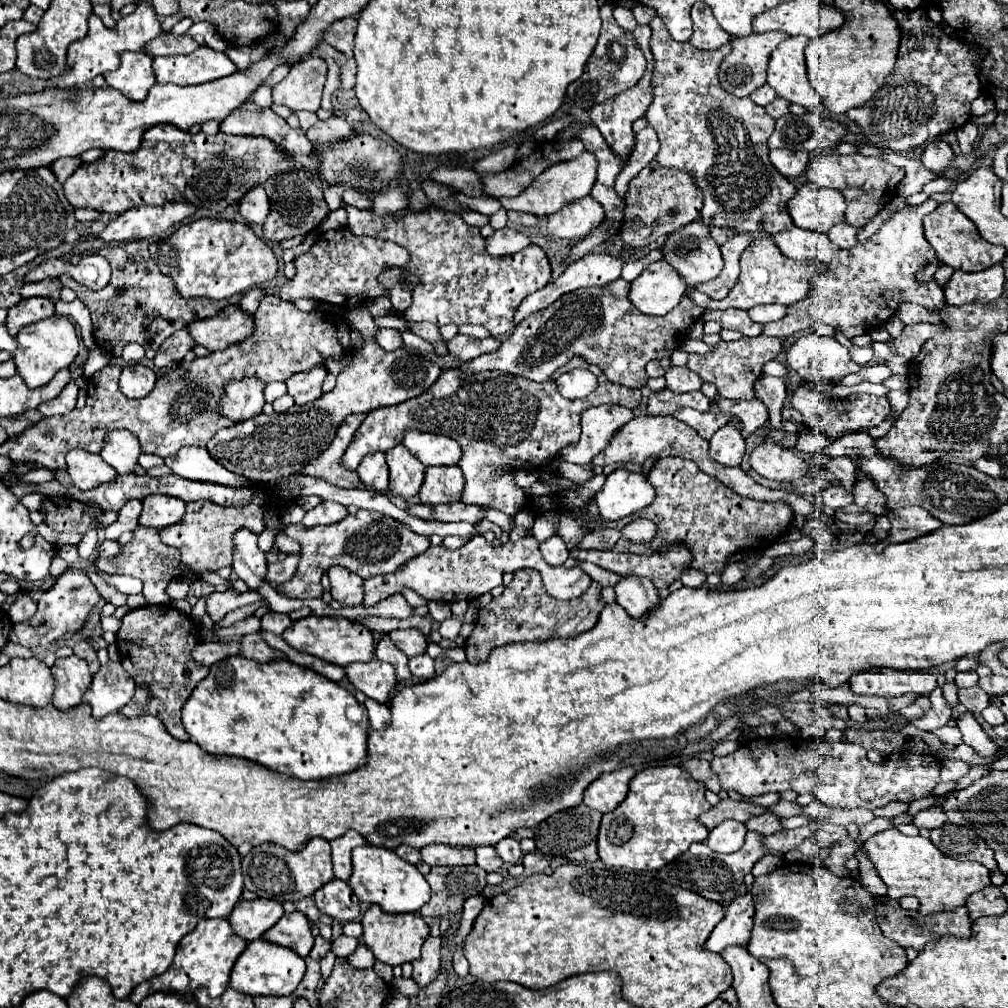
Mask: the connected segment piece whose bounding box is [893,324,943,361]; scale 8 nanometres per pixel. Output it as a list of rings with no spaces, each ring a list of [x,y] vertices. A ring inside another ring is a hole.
[[[915,324],[915,326],[905,326],[903,334],[893,340],[895,350],[899,356],[907,358],[908,361],[914,360],[917,350],[921,350],[923,342],[931,338],[933,334],[939,334],[943,326],[933,326],[933,324]]]

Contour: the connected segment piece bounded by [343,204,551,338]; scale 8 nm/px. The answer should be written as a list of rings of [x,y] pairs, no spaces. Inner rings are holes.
[[[343,204],[343,208],[347,210],[347,226],[353,234],[391,240],[409,252],[411,260],[403,270],[417,276],[417,280],[419,280],[419,284],[413,286],[413,290],[411,290],[413,304],[405,312],[405,318],[411,322],[433,322],[437,326],[445,326],[451,322],[457,326],[481,324],[489,330],[491,336],[495,336],[495,338],[505,336],[505,334],[511,334],[515,328],[513,310],[521,304],[521,300],[527,294],[545,288],[551,280],[551,266],[549,266],[549,260],[547,260],[547,254],[543,252],[543,248],[539,248],[537,244],[529,244],[525,250],[521,250],[517,254],[491,258],[485,252],[485,242],[479,234],[479,228],[465,224],[463,218],[455,212],[449,212],[449,210],[443,210],[437,206],[429,206],[423,212],[411,212],[407,208],[405,216],[395,220],[393,214],[379,216],[373,210],[359,210],[351,204]]]

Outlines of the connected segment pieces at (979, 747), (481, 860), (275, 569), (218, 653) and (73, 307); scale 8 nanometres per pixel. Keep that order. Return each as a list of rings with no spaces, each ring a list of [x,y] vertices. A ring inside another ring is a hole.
[[[965,712],[957,723],[957,726],[961,732],[963,732],[963,744],[971,746],[981,758],[987,758],[987,756],[993,756],[997,750],[999,750],[999,744],[993,742],[985,732],[983,728],[979,726],[979,722],[975,720],[975,716],[971,712]]]
[[[479,846],[477,850],[477,864],[485,870],[485,872],[499,872],[503,866],[503,860],[499,858],[495,846]]]
[[[269,564],[267,570],[267,582],[275,582],[275,584],[283,584],[287,580],[291,580],[291,576],[295,574],[295,564]]]
[[[199,642],[199,646],[193,648],[193,660],[201,666],[211,666],[223,658],[239,654],[239,642]]]
[[[57,300],[55,302],[55,314],[67,316],[75,324],[79,324],[81,326],[81,336],[83,336],[83,342],[85,342],[87,350],[95,348],[95,338],[91,334],[91,316],[89,316],[89,310],[87,310],[87,306],[83,302],[79,302],[79,300],[73,300],[73,302]]]

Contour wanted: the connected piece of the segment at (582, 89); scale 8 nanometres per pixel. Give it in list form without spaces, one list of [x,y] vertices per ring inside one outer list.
[[[613,4],[601,6],[601,20],[603,20],[603,26],[601,26],[601,36],[597,40],[597,46],[595,46],[581,78],[577,78],[567,88],[567,98],[577,108],[593,108],[595,104],[601,104],[601,102],[633,88],[647,68],[647,60],[645,60],[641,48],[637,46],[633,34],[625,32],[623,28],[617,26],[617,22],[613,18]]]

